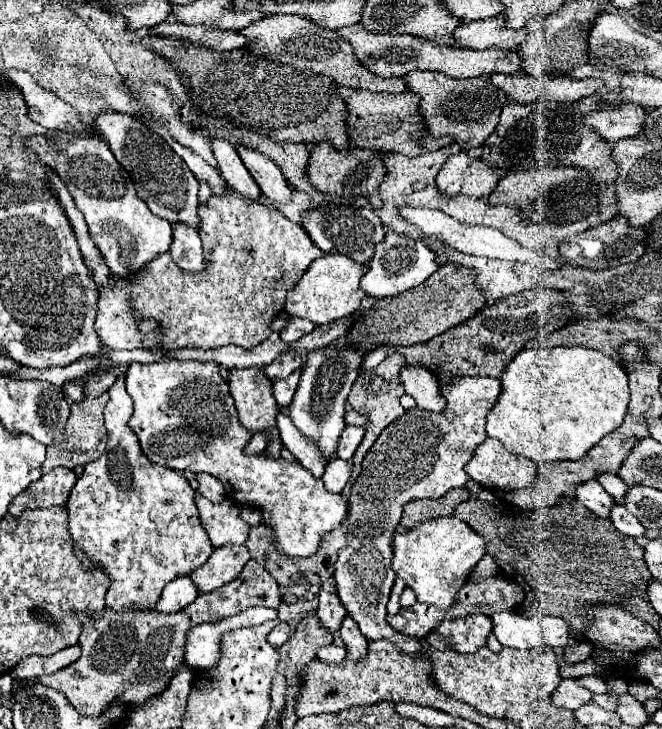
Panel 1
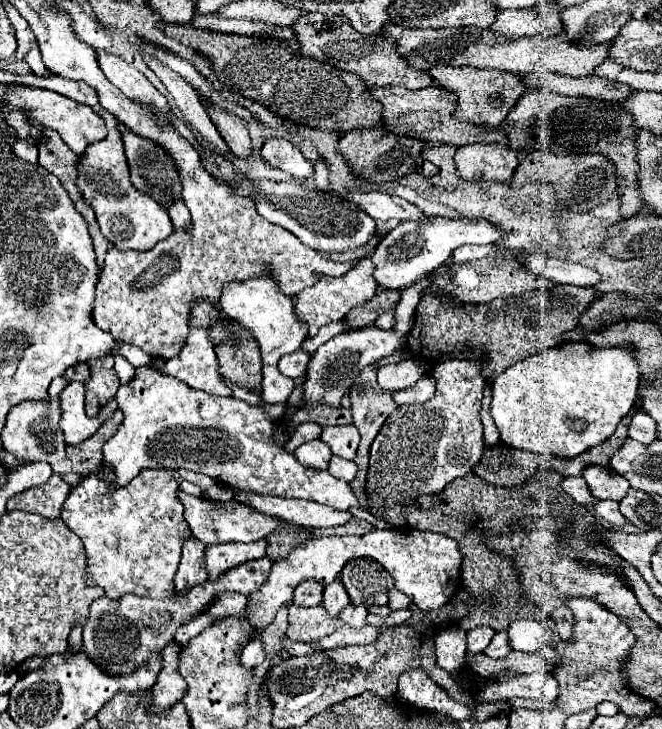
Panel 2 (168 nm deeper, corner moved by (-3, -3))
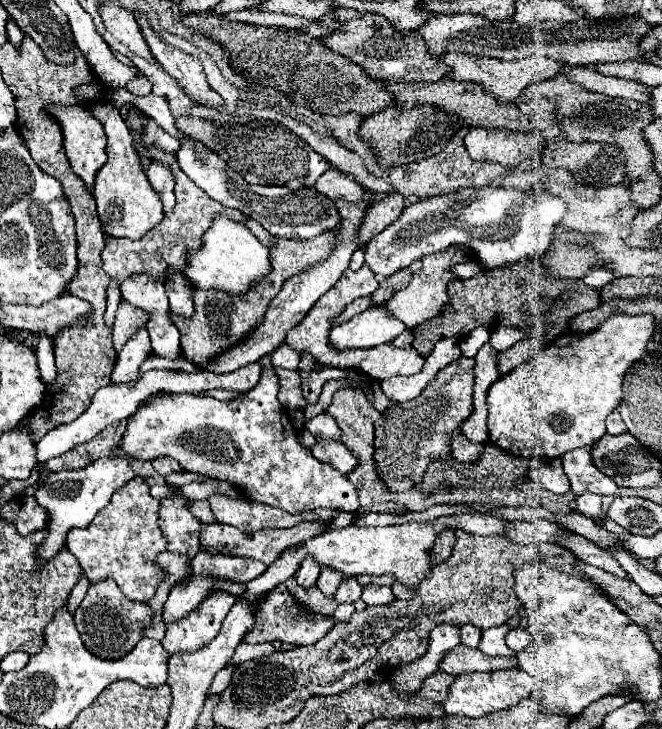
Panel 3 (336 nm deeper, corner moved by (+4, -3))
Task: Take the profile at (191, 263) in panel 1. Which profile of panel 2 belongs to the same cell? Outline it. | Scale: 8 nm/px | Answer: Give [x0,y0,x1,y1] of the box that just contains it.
[167,200,191,232]

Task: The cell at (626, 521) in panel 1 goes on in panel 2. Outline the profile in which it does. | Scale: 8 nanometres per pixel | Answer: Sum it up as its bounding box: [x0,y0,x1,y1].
[593,500,629,526]

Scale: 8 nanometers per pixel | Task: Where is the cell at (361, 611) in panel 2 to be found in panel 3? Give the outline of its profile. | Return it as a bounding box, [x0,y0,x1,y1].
[336,578,362,604]

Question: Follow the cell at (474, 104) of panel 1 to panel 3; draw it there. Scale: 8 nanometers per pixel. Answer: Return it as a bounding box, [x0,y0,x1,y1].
[444,52,562,102]

